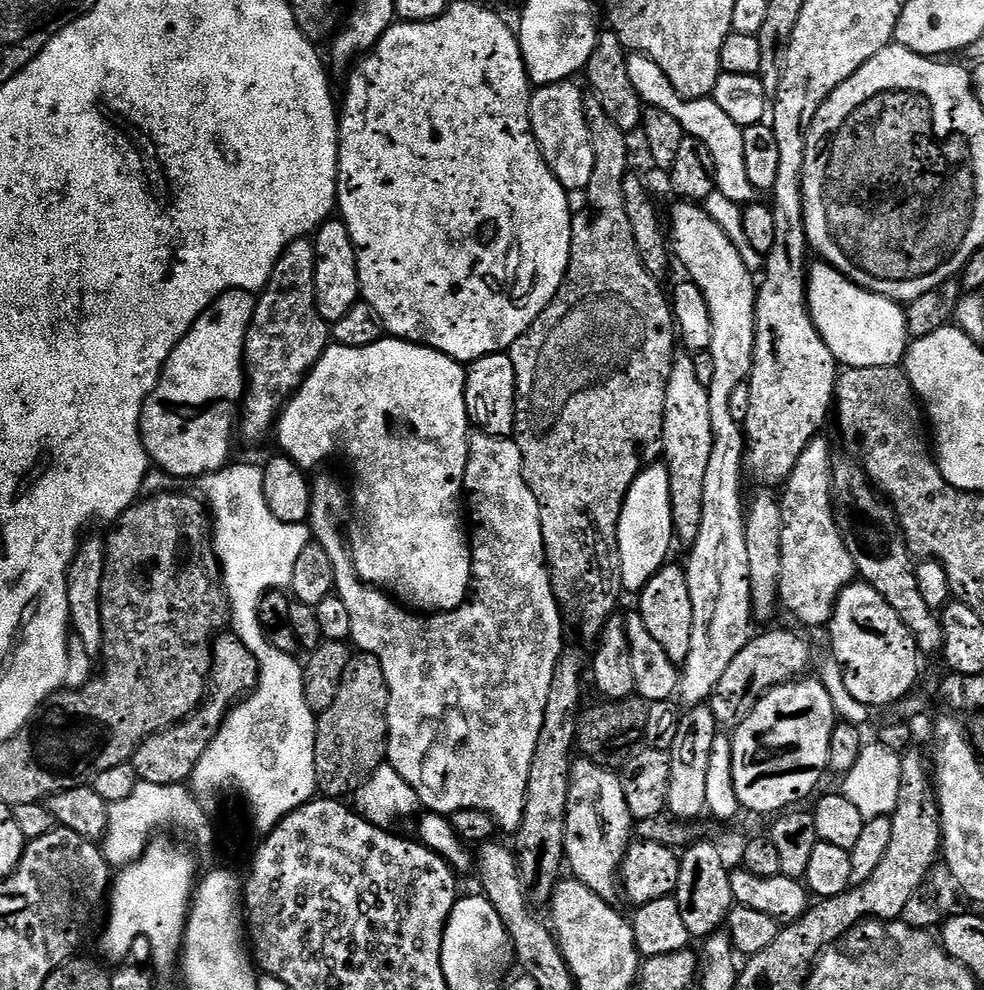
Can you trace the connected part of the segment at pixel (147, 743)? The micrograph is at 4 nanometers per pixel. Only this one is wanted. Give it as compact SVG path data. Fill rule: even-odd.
M224 630L217 635L212 645L212 674L210 677L210 695L192 715L187 716L179 724L163 728L153 736L148 736L140 743L138 750L130 761L136 768L141 781L167 784L181 784L191 781L192 771L198 766L202 754L206 753L211 742L220 733L221 726L228 719L230 709L237 702L245 699L256 689L260 680L260 664L246 650L246 646L238 639L235 632Z

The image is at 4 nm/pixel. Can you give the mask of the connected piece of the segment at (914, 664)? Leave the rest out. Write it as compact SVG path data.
M863 582L848 584L836 599L836 608L826 625L826 631L832 639L831 659L836 660L842 670L842 682L846 682L846 690L850 690L850 694L870 710L887 709L917 687L915 684L920 680L922 653L916 647L916 639L910 634L910 630L906 630L902 618L894 614L890 602L886 602L886 598L878 594L878 590Z

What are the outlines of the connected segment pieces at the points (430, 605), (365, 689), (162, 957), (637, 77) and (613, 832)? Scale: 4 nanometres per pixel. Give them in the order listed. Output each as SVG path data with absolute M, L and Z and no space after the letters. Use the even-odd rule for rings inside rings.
M381 338L378 342L361 348L329 347L326 353L327 364L328 368L324 368L325 366L313 368L300 387L300 391L288 401L286 411L281 415L274 429L275 439L280 439L279 451L292 459L299 468L305 470L313 470L312 468L318 467L319 464L326 463L331 456L344 452L345 458L352 460L352 472L356 475L352 480L352 488L350 484L352 517L346 528L346 539L350 545L356 573L359 574L361 580L367 584L374 584L377 588L391 594L401 605L409 609L419 610L424 614L453 612L469 599L472 587L472 546L470 532L466 527L466 504L462 499L466 492L464 475L468 465L470 435L470 421L464 393L465 365L459 360L451 360L446 354L435 352L432 348L426 348L422 344L412 344L408 340L395 338Z
M361 651L353 655L350 666L346 666L346 674L342 674L342 686L338 686L338 698L334 698L334 706L319 713L316 726L314 762L319 791L328 798L351 797L360 791L363 784L367 784L374 770L378 770L386 763L388 755L388 683L386 674L382 674L378 658L374 658L369 652Z
M150 843L140 859L119 869L118 875L110 885L110 899L106 904L108 925L100 936L100 948L104 951L105 958L113 960L113 965L123 965L131 957L128 955L131 954L132 947L145 936L149 946L152 947L152 960L158 967L168 968L175 960L177 963L184 947L184 927L188 924L188 914L197 884L198 875L196 876L194 857L172 844Z
M631 53L628 58L627 69L630 71L630 82L637 90L640 100L647 107L664 110L682 126L685 135L698 138L710 149L714 157L716 189L725 198L741 206L753 203L758 196L758 190L750 182L746 169L745 136L742 128L737 126L726 110L719 106L712 97L702 99L686 99L678 94L666 76L666 72L648 56Z
M576 758L572 762L570 782L570 798L566 810L566 826L564 827L564 855L567 867L572 867L571 875L581 880L587 888L594 890L609 902L615 901L618 896L618 877L622 872L624 857L628 854L628 846L634 840L634 821L630 812L630 806L626 804L624 793L624 781L619 775L615 776L612 768L603 768L593 760Z

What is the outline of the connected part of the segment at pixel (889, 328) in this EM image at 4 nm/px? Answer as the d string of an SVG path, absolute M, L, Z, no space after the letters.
M816 262L808 270L808 312L814 326L830 346L830 354L845 369L870 366L897 367L908 351L910 337L904 308L877 292L860 288L837 268Z

